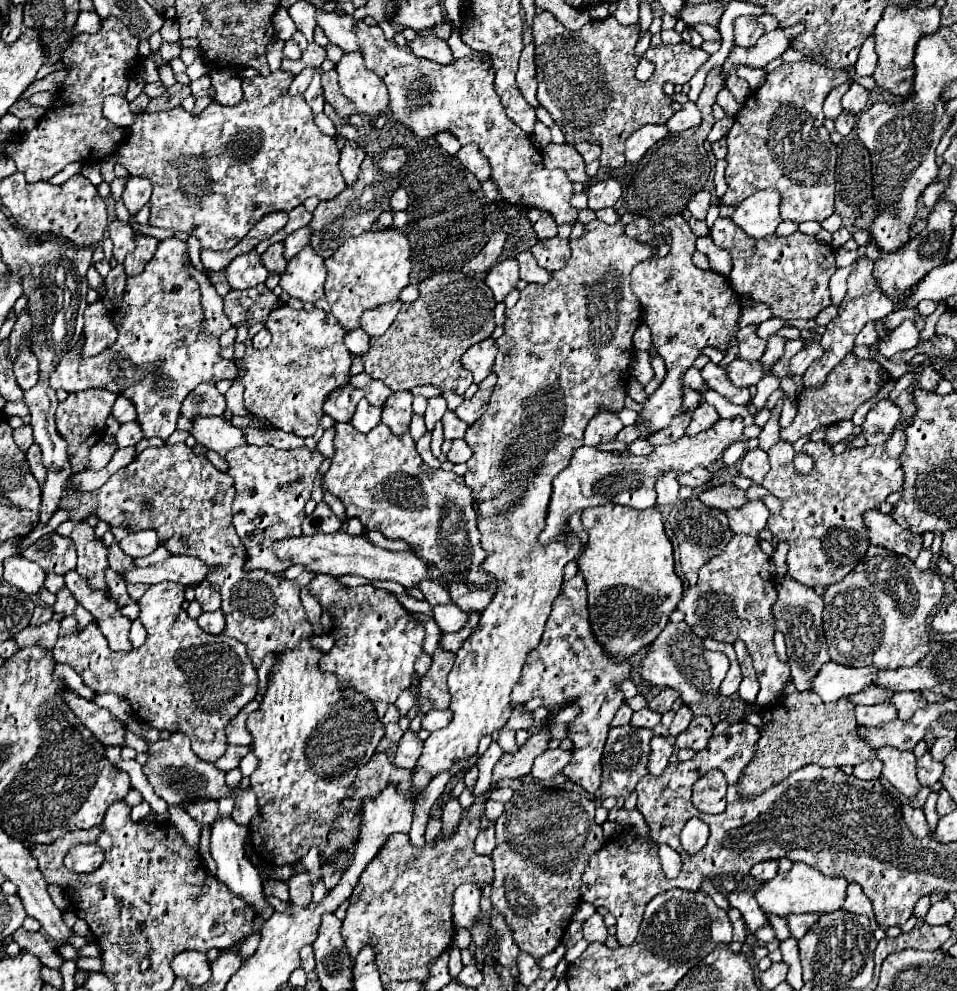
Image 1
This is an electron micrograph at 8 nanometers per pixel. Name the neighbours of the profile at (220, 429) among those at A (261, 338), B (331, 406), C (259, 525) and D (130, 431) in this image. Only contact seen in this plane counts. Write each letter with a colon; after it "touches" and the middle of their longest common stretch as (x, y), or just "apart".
A: apart
B: apart
C: touches (234, 449)
D: apart

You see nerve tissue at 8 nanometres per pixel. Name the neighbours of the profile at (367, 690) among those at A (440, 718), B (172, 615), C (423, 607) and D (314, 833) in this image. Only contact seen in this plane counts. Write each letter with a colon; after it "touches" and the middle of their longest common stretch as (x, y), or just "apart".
A: apart
B: apart
C: touches (404, 605)
D: touches (340, 683)

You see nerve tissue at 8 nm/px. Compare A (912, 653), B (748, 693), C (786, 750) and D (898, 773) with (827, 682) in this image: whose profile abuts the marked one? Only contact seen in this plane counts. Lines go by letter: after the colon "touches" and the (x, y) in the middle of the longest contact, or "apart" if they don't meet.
A: touches (853, 666)
B: apart
C: touches (823, 700)
D: apart

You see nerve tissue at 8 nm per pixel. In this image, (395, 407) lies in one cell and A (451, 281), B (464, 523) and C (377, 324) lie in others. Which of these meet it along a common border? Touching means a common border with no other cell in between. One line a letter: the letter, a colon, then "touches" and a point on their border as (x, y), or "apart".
A: touches (401, 390)
B: touches (392, 433)
C: apart

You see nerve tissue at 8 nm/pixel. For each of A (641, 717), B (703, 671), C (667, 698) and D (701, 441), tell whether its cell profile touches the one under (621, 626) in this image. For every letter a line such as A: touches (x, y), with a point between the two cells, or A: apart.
A: apart
B: touches (658, 633)
C: apart
D: touches (619, 504)

